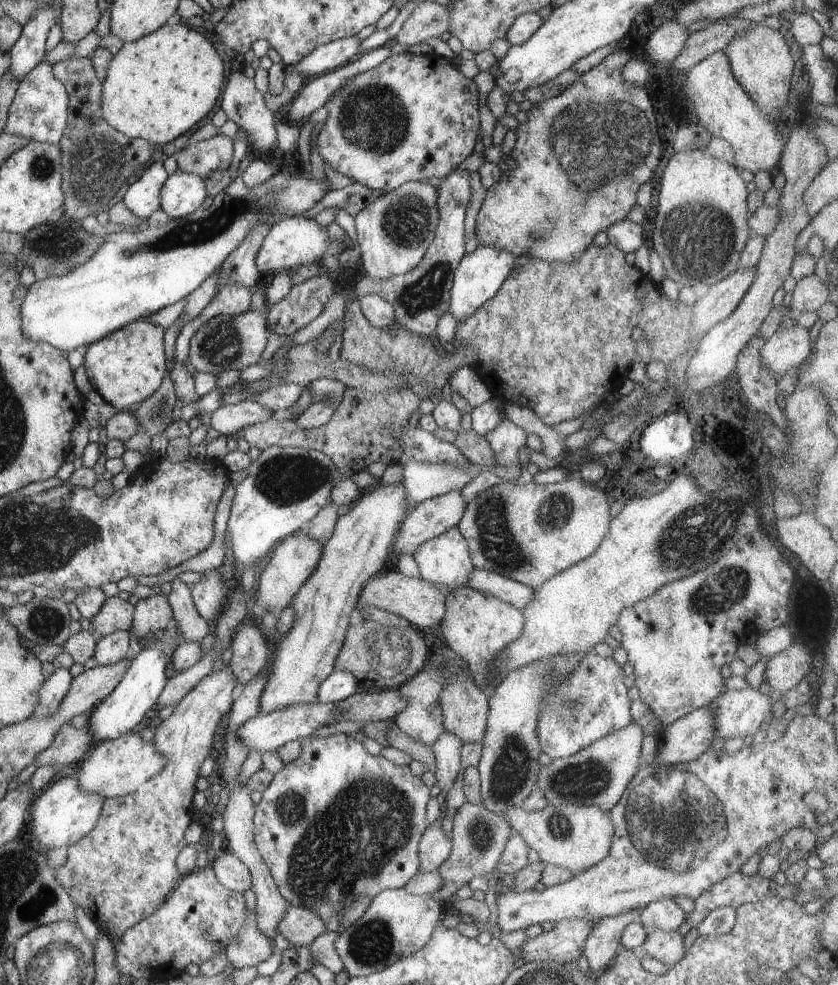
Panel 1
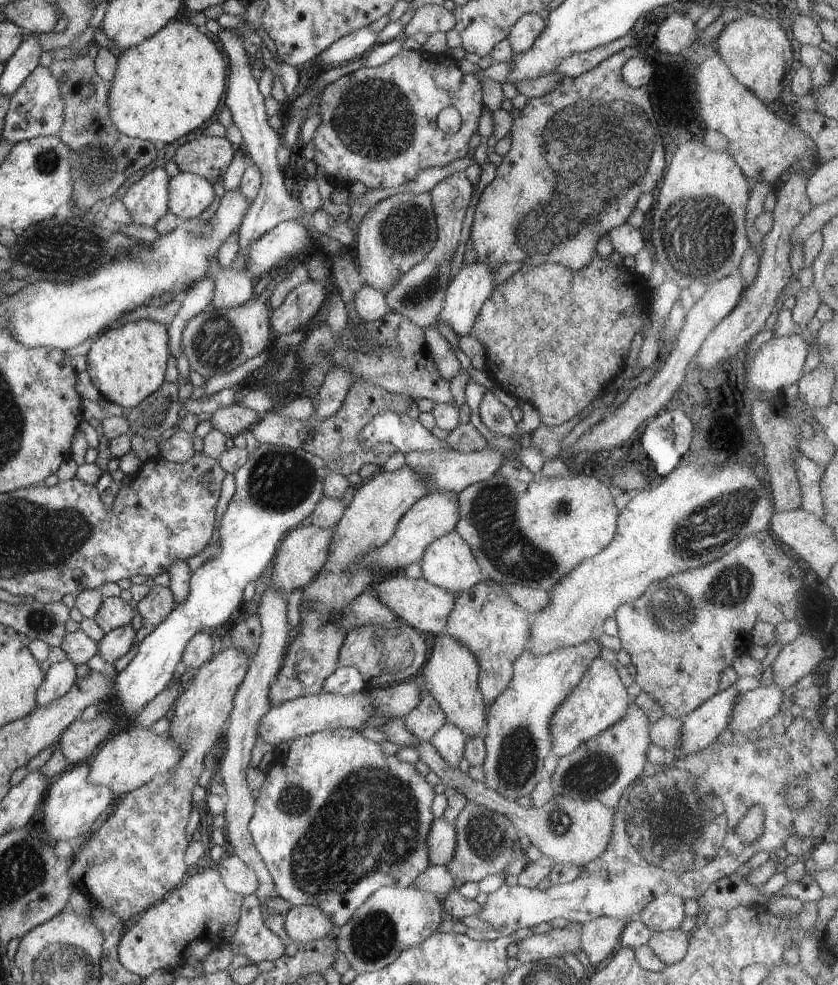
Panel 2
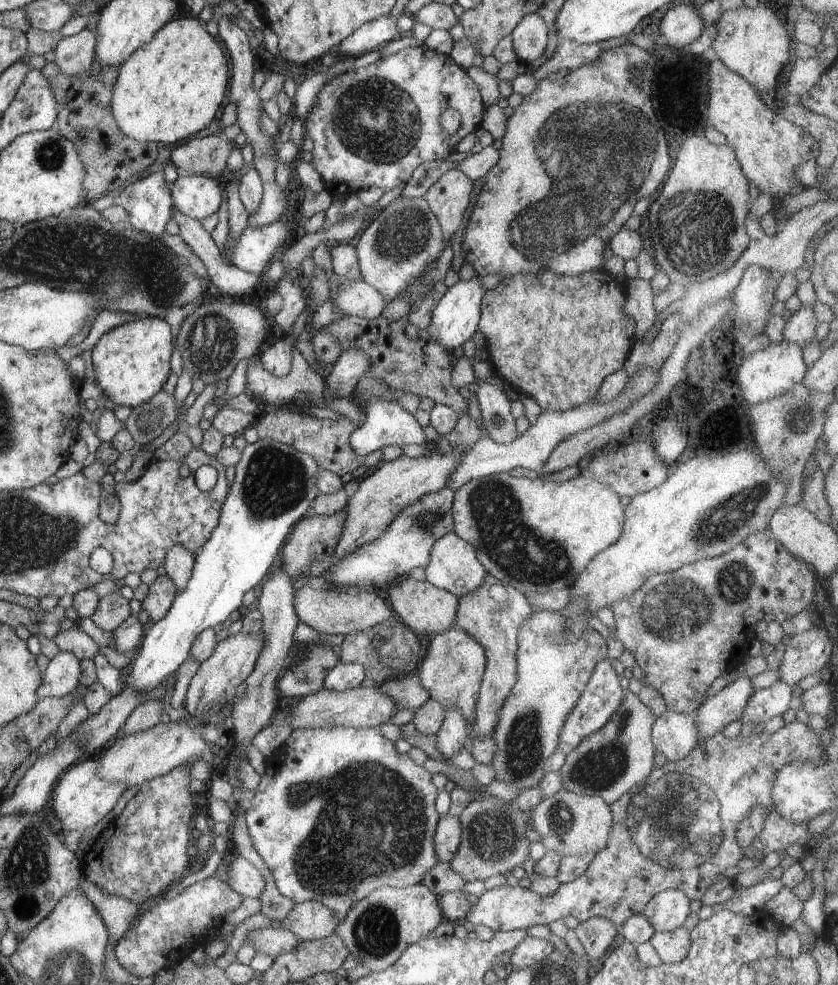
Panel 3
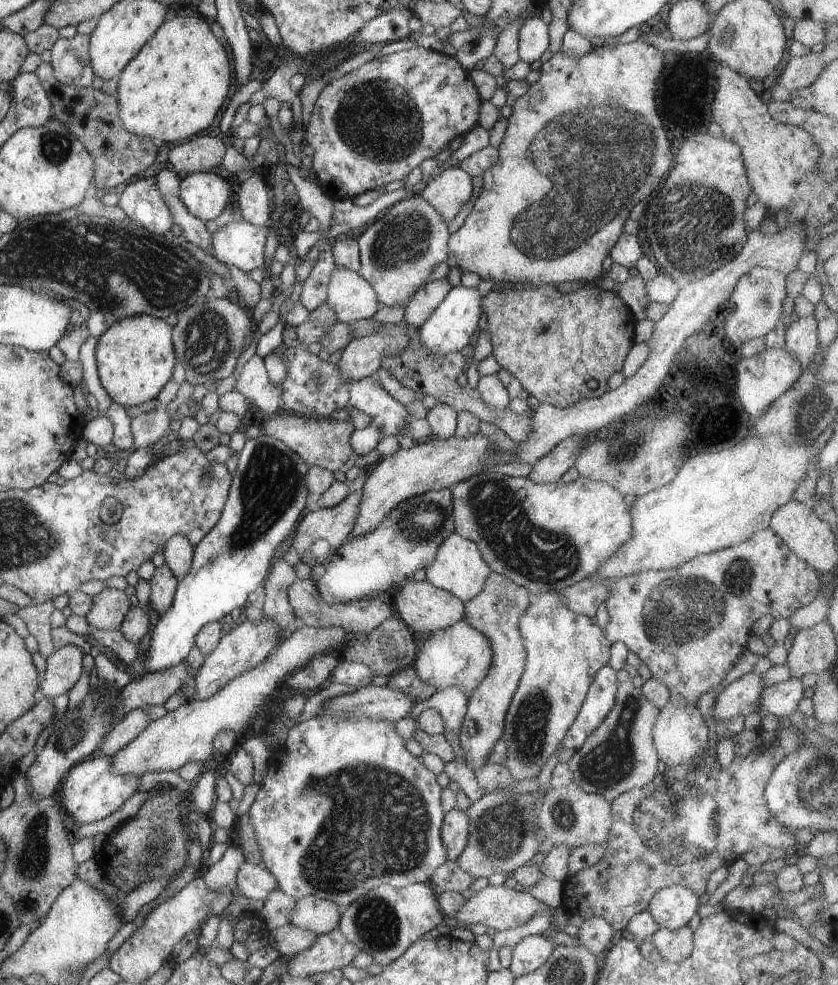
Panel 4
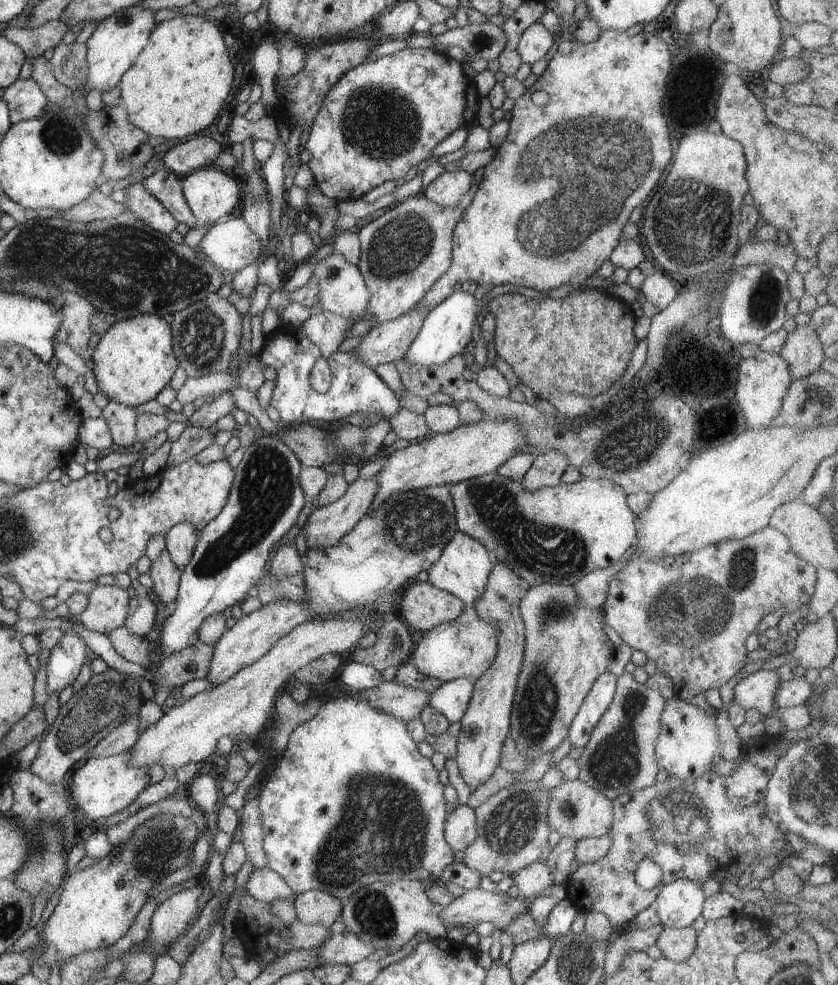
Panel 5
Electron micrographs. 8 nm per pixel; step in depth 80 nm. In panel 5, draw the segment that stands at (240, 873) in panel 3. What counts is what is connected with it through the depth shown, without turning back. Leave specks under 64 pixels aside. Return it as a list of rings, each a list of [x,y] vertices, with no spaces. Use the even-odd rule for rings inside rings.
[[[267,866],[254,869],[246,882],[245,890],[256,900],[271,903],[275,900],[292,899],[296,894],[286,881]]]

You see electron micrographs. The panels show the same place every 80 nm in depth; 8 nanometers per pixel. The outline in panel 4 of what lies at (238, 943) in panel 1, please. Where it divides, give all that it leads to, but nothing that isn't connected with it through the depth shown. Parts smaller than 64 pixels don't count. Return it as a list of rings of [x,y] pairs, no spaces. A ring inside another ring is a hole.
[[[288,922],[284,926],[269,931],[269,944],[278,950],[281,956],[291,957],[309,947],[317,936]]]

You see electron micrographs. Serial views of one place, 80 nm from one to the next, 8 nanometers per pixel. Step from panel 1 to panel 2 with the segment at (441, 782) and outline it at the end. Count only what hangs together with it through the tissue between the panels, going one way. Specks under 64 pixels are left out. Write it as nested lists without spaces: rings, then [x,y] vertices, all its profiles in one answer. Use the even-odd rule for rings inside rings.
[[[446,724],[434,734],[430,742],[448,766],[458,769],[463,759],[467,738],[467,734],[464,734],[458,727]]]

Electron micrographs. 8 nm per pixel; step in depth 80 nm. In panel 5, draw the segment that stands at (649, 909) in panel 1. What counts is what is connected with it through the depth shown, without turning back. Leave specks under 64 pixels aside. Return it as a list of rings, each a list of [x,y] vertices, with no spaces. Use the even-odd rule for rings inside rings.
[[[675,880],[658,893],[654,908],[662,927],[675,929],[690,927],[700,916],[706,896],[702,887],[689,880]]]

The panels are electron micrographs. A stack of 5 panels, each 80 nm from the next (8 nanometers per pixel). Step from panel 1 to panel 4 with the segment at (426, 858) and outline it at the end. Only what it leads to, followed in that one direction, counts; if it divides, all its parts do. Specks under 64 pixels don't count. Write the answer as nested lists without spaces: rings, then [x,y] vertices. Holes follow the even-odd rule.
[[[454,808],[444,815],[441,839],[446,847],[448,861],[454,862],[463,851],[463,848],[466,848],[469,824],[469,816],[465,811]]]

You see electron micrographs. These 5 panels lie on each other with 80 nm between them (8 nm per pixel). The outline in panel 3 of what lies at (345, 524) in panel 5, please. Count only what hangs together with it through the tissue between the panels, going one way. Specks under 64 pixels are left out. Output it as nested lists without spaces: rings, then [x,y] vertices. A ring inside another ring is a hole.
[[[347,508],[338,514],[330,517],[308,514],[305,518],[300,519],[287,536],[286,542],[282,549],[282,570],[296,581],[296,576],[321,576],[334,563],[334,547],[340,538],[345,523]]]

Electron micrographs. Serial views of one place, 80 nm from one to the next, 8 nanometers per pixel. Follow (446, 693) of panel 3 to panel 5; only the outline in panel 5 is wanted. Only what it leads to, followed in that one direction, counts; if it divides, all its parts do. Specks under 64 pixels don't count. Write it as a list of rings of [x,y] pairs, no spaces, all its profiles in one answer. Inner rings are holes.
[[[465,604],[462,614],[456,620],[435,626],[424,634],[407,664],[414,666],[421,675],[443,683],[459,678],[475,683],[494,662],[498,646],[497,636],[497,628],[489,621],[483,621],[477,615],[473,604]]]

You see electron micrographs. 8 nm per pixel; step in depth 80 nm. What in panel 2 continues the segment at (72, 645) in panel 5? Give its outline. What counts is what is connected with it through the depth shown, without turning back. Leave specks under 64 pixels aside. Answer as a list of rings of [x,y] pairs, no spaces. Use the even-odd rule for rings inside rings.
[[[70,659],[53,664],[46,671],[45,682],[37,692],[39,708],[46,708],[56,699],[62,698],[72,688],[77,678],[76,664],[70,662]]]

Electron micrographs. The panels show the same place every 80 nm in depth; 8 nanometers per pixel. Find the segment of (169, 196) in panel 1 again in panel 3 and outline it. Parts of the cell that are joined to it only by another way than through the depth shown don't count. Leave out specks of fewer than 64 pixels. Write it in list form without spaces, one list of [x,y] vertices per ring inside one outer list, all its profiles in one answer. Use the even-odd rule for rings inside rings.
[[[184,175],[169,185],[172,189],[173,206],[181,213],[202,220],[217,212],[222,202],[220,180],[198,175]]]

